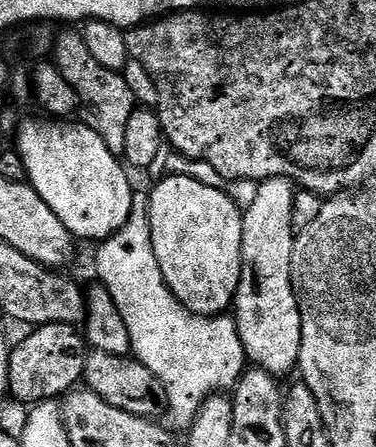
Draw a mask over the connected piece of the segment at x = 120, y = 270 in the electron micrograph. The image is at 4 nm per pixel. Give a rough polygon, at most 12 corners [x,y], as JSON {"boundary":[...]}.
{"boundary":[[146,192],[96,248],[131,353],[187,431],[245,372],[234,316],[169,291]]}

